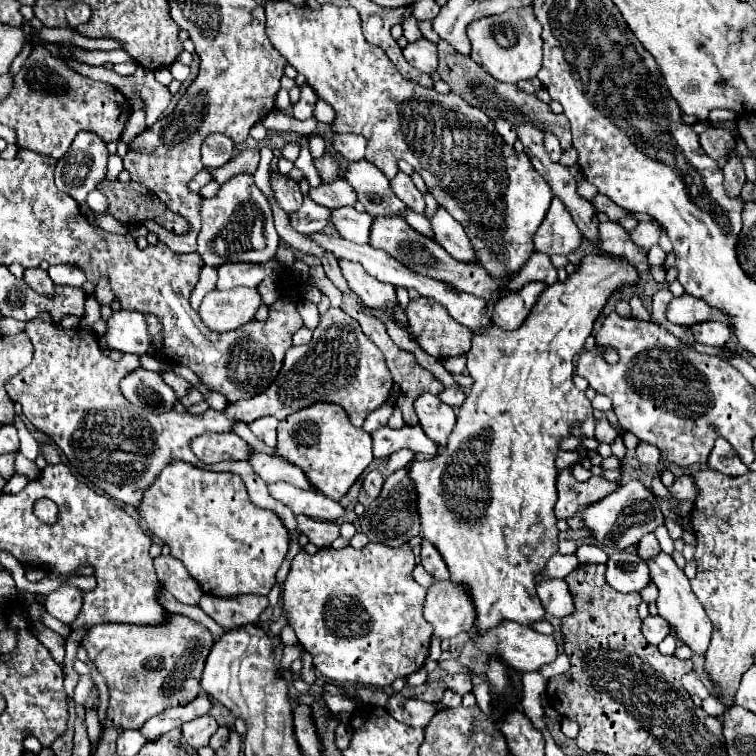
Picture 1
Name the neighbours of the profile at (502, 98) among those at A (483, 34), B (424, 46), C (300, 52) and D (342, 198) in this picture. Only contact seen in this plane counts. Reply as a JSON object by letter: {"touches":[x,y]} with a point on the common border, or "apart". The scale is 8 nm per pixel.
{"A":{"touches":[487,73]},"B":{"touches":[438,58]},"C":{"touches":[473,106]},"D":"apart"}

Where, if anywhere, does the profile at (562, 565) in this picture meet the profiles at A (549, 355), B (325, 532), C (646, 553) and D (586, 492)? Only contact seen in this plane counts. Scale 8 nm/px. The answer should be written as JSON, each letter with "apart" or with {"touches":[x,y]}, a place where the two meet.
{"A":{"touches":[543,567]},"B":"apart","C":"apart","D":"apart"}

